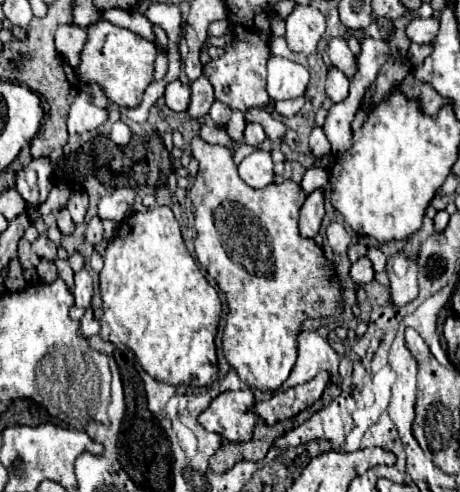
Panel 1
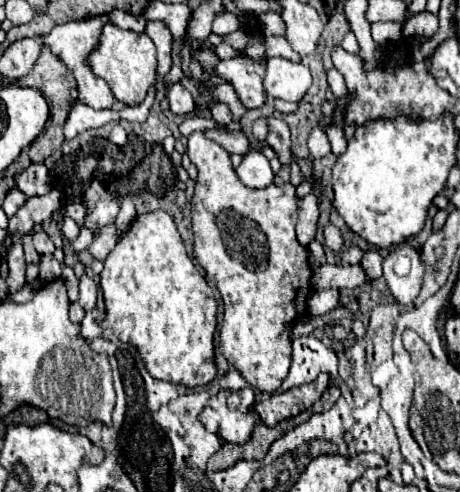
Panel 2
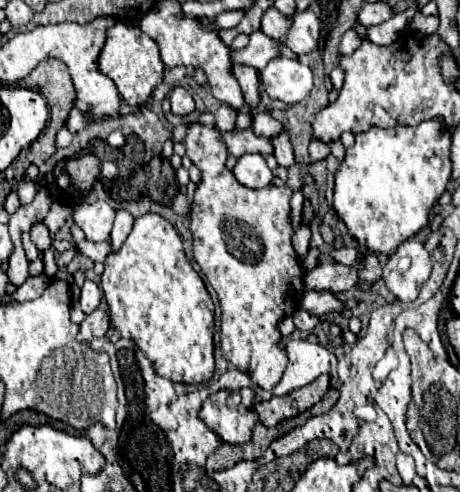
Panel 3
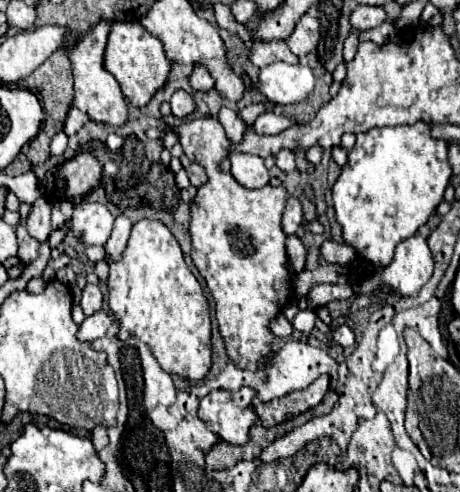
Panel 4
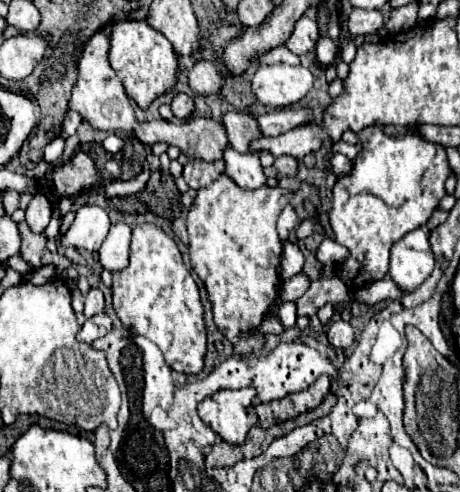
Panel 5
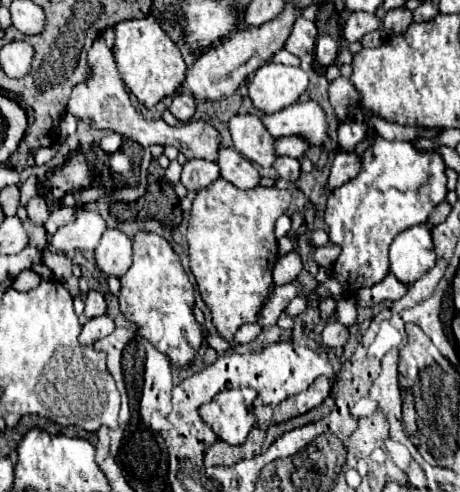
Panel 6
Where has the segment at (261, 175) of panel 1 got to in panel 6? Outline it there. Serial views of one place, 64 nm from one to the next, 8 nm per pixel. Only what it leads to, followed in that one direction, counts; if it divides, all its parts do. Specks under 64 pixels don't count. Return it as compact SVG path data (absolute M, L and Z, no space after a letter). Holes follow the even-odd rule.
M220 148L218 166L220 166L220 176L242 190L256 188L260 182L256 166L234 148Z

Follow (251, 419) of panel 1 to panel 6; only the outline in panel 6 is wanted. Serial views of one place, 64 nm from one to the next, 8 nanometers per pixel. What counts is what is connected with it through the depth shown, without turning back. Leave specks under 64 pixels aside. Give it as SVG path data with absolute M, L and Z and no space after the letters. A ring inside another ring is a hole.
M252 388L224 390L216 394L212 402L200 406L200 416L220 436L220 440L242 444L250 428L256 426L256 416L250 410L254 398L256 390Z

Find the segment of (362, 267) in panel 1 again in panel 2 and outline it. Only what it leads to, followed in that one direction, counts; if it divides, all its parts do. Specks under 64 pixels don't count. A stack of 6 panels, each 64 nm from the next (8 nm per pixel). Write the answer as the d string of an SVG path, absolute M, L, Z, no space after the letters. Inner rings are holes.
M324 264L314 270L312 274L312 288L314 290L344 290L344 288L356 288L366 282L366 272L360 264L356 266L330 266Z

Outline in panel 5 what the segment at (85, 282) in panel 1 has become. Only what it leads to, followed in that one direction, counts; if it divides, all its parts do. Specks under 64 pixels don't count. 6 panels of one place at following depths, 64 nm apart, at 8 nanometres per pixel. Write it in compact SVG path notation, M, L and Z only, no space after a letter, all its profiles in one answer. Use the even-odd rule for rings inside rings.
M92 288L84 298L84 316L92 318L100 312L104 312L104 296L98 288Z

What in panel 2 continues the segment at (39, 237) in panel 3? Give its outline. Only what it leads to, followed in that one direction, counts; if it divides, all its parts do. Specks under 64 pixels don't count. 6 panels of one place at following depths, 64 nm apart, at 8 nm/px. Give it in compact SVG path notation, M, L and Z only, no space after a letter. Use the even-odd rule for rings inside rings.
M44 230L32 234L32 244L38 250L38 254L52 254L54 252L54 244L52 244L52 240L48 238L48 234Z

